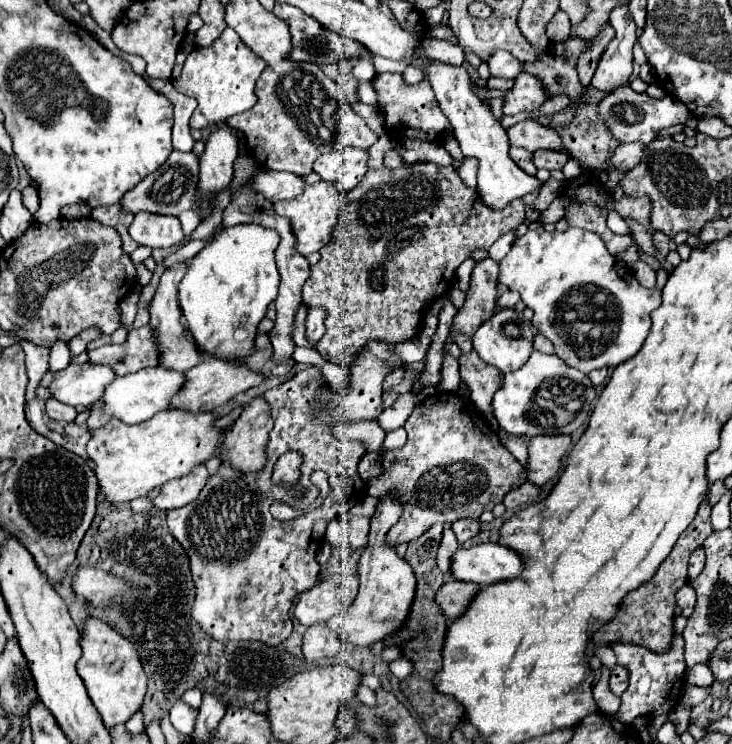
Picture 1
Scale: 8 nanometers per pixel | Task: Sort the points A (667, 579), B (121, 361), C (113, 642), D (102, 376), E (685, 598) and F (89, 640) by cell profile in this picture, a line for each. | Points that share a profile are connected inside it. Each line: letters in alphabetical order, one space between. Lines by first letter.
A
B
C F
D
E

